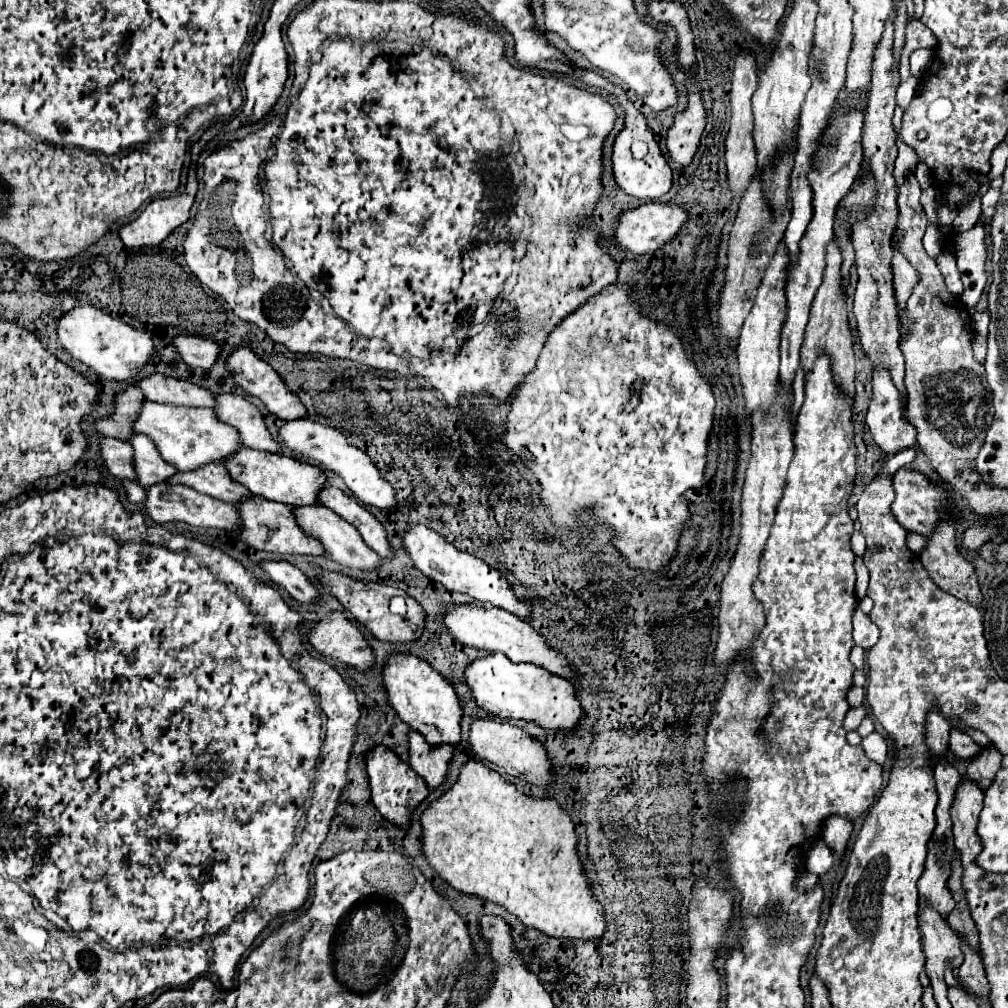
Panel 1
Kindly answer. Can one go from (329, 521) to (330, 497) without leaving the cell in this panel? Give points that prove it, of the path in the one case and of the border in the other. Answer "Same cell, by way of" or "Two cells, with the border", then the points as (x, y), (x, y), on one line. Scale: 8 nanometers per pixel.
Two cells, with the border (321, 505), (329, 507), (334, 513), (337, 513), (348, 523), (354, 525), (360, 532), (362, 539), (366, 542), (366, 545), (375, 552)

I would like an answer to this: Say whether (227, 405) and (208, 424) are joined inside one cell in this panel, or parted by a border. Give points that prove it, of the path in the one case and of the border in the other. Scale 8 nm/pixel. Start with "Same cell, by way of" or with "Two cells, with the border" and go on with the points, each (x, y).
Two cells, with the border (213, 408), (220, 421), (229, 423), (239, 431), (243, 446)

